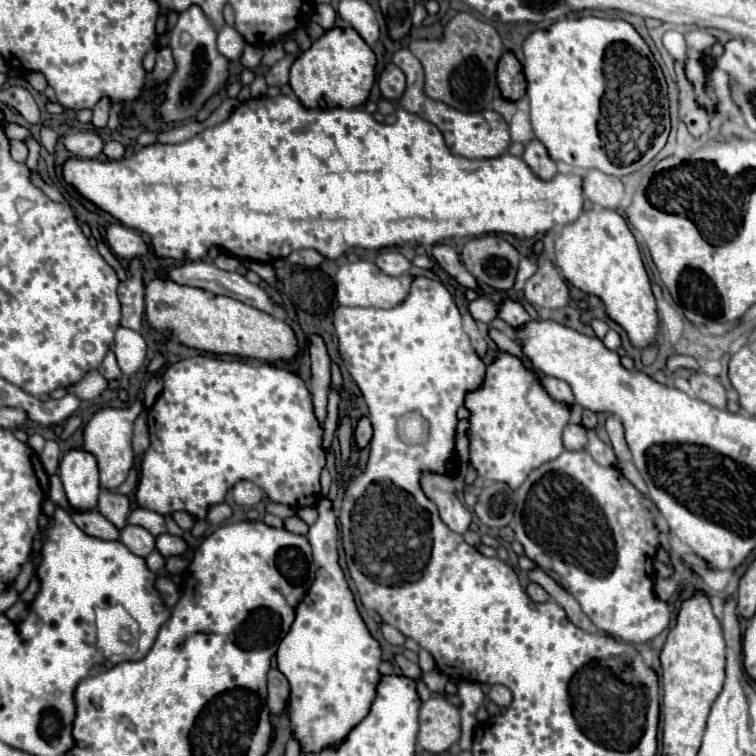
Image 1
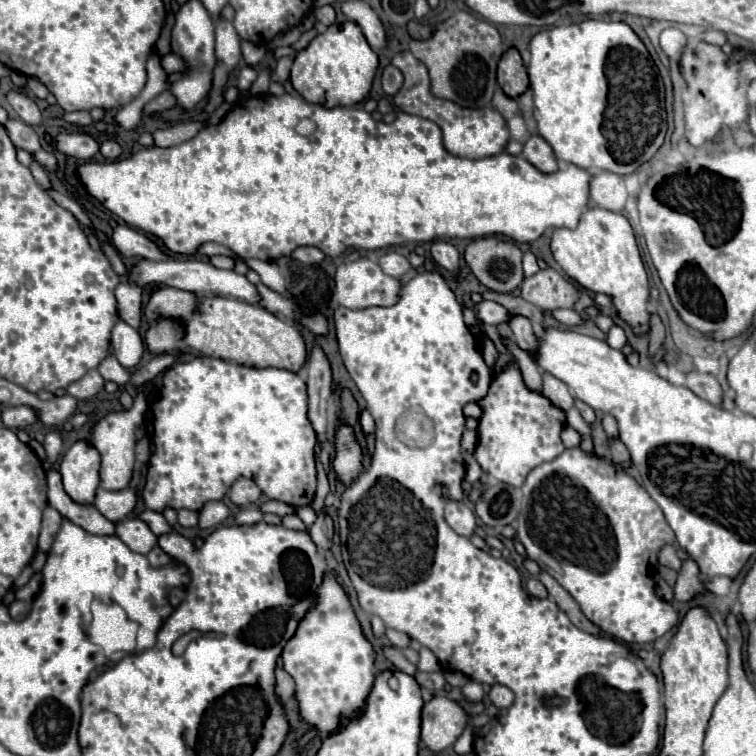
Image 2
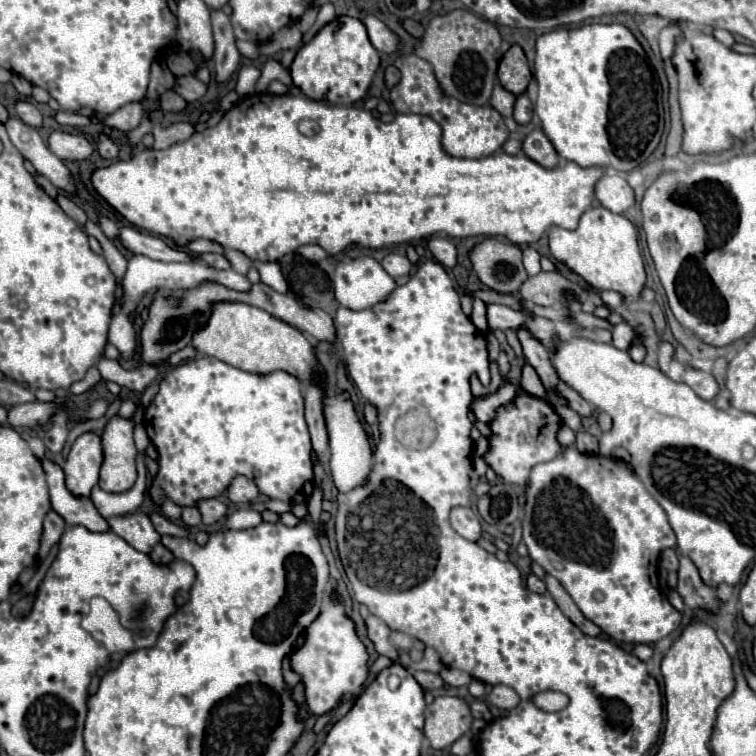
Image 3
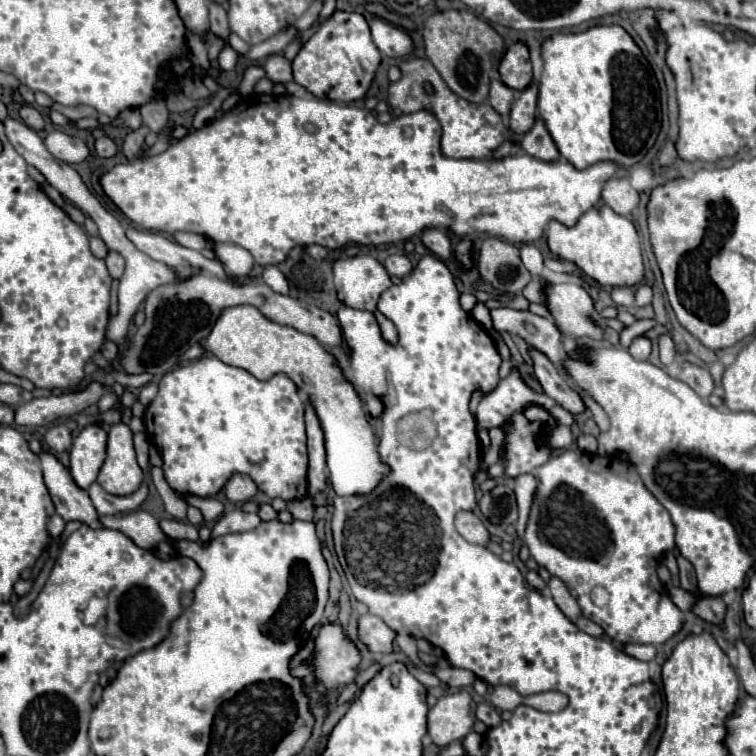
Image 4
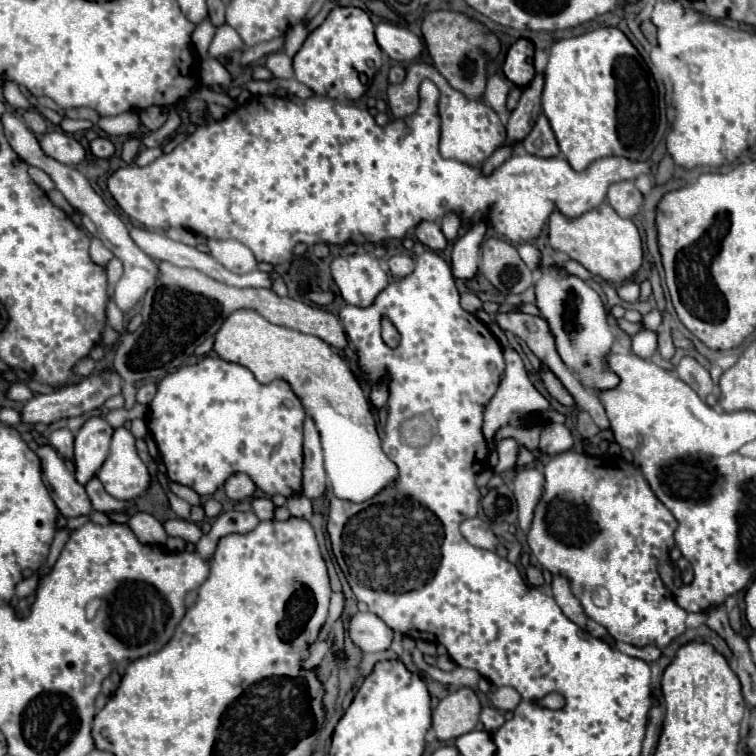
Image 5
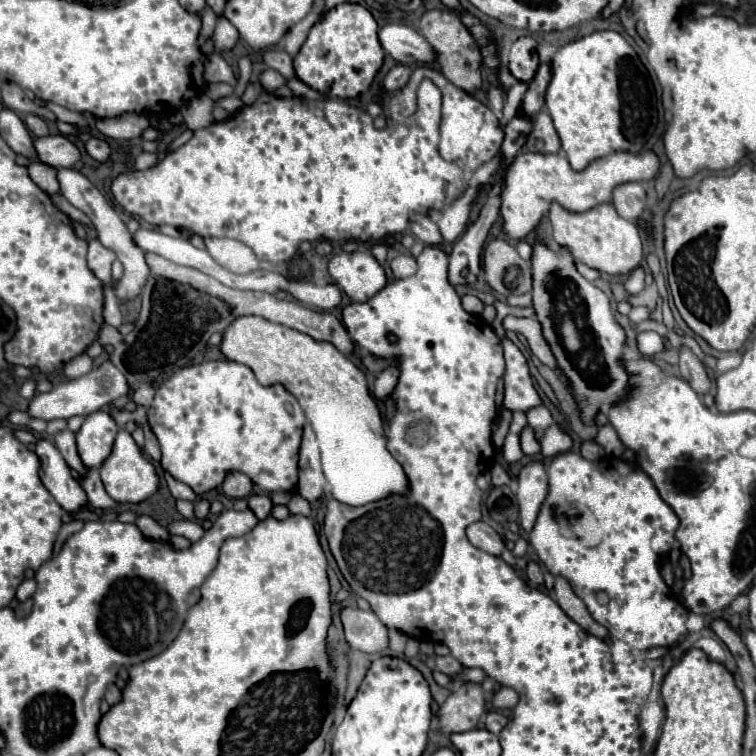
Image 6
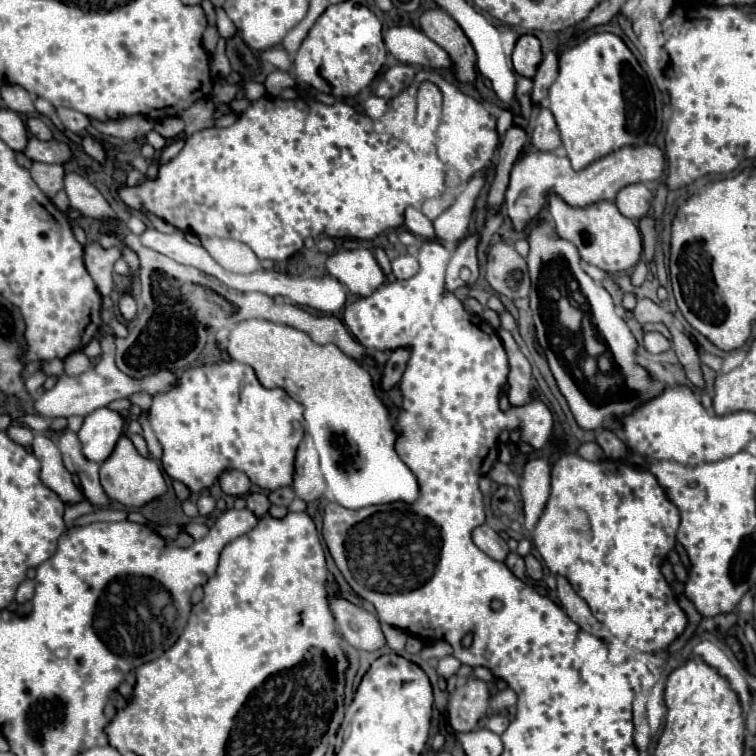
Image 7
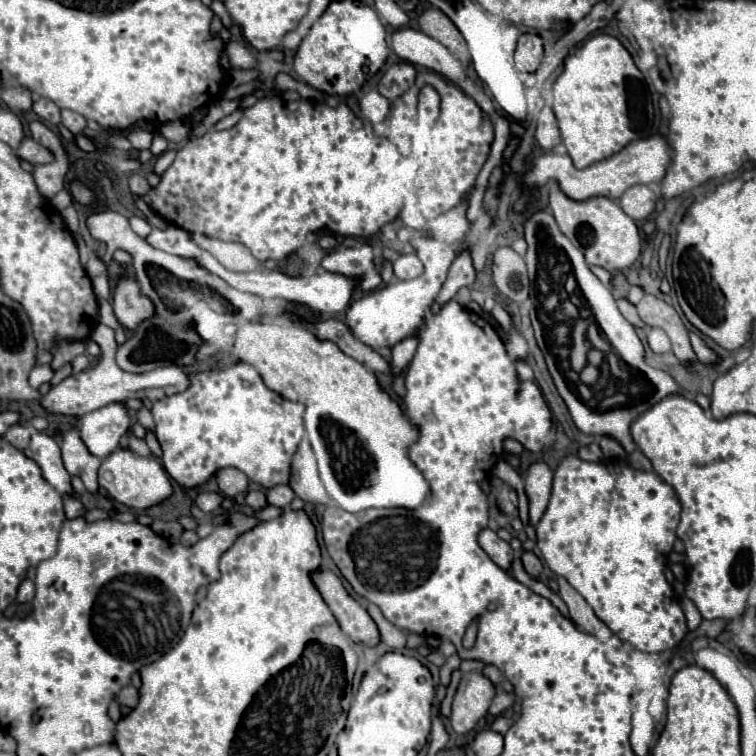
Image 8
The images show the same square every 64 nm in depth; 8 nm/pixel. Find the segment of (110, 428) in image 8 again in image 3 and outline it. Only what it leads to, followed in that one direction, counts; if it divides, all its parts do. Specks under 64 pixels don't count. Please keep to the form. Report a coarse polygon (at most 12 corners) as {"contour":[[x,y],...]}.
{"contour":[[78,436],[64,462],[66,488],[90,498],[102,466],[100,436]]}

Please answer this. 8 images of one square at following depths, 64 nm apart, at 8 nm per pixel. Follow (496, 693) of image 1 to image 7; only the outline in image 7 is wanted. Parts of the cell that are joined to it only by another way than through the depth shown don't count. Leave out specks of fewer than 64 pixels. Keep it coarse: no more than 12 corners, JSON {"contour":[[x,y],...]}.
{"contour":[[504,688],[494,694],[490,708],[494,712],[512,708],[516,704],[516,692]]}

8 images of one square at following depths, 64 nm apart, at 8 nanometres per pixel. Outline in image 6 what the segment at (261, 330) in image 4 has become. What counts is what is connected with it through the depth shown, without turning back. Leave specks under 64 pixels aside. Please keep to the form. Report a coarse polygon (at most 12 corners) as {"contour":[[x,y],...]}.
{"contour":[[238,316],[220,350],[296,396],[332,496],[404,492],[366,378],[330,342]]}

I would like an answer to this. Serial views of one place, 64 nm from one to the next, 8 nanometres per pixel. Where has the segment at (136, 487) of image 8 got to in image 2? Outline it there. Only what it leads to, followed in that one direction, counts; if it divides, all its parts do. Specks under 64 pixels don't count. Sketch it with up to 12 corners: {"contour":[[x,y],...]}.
{"contour":[[146,398],[92,426],[100,486],[124,490],[132,478],[136,426]]}

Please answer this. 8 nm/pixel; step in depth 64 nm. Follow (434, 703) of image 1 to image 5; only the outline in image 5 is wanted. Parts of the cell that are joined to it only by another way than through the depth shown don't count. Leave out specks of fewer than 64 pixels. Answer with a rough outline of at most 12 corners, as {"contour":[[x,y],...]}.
{"contour":[[460,688],[432,710],[440,742],[456,740],[478,724],[480,700]]}

